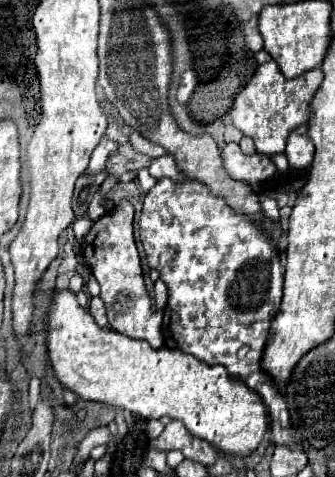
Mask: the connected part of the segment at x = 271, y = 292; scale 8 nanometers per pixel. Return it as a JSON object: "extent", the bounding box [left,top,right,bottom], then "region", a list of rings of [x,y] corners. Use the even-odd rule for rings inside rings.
{"extent":[140,178,292,444],"region":[[[160,178],[144,198],[144,208],[140,216],[140,242],[144,246],[148,266],[156,268],[160,272],[160,278],[168,286],[168,304],[164,308],[162,324],[164,346],[192,354],[200,362],[210,366],[220,364],[228,370],[230,376],[244,380],[246,386],[256,390],[270,408],[274,442],[292,444],[286,400],[274,380],[262,368],[262,354],[268,340],[270,324],[282,300],[284,268],[280,264],[280,252],[284,252],[288,242],[286,238],[282,238],[282,230],[270,218],[264,218],[262,224],[268,228],[266,234],[274,238],[274,244],[268,242],[268,236],[258,228],[256,222],[252,224],[252,220],[248,220],[246,216],[232,212],[230,206],[226,206],[224,198],[210,194],[202,182],[174,182],[172,178]],[[242,330],[244,342],[238,336]]]}

